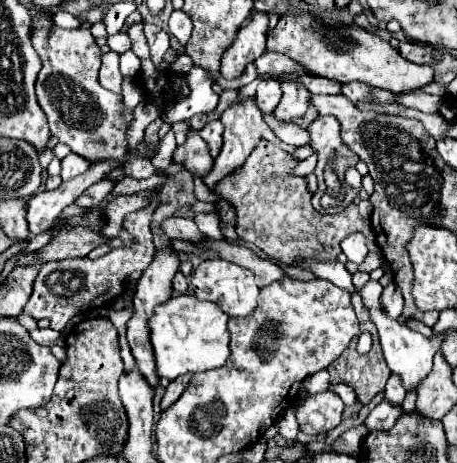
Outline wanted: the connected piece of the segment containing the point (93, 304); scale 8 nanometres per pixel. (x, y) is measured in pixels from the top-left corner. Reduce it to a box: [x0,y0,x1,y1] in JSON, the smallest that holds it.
[23,188,161,330]

